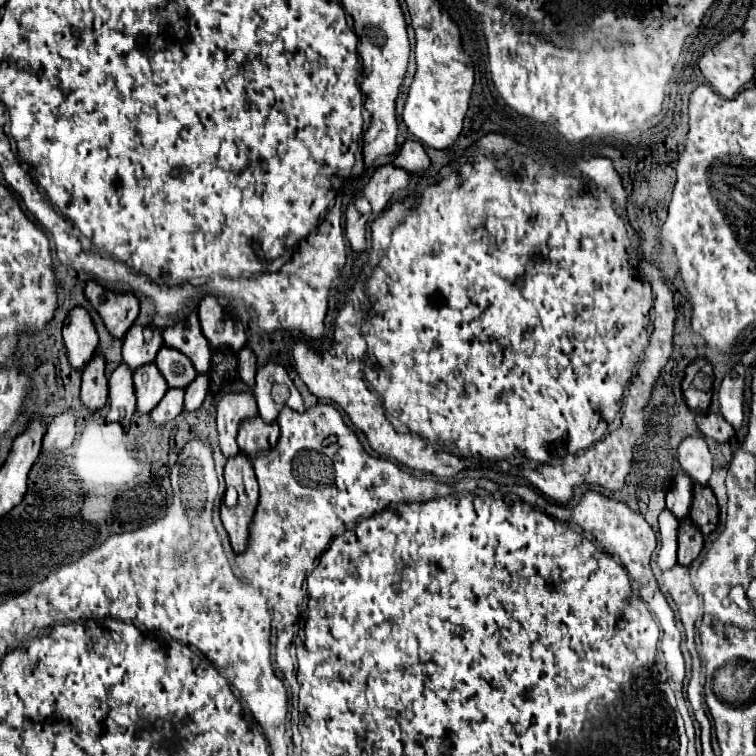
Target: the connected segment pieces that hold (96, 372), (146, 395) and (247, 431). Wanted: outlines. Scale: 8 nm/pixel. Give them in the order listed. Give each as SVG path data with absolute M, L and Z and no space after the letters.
M96 352L82 370L82 392L80 398L88 410L98 410L108 400L108 378L104 374L104 354Z
M144 364L144 368L136 368L134 372L134 388L138 398L138 414L148 414L166 394L168 384L164 384L164 376L156 364Z
M256 416L256 420L246 420L244 424L240 424L238 444L240 450L244 450L250 458L254 458L256 452L260 450L268 450L276 446L278 438L280 438L278 424L264 424L260 416Z

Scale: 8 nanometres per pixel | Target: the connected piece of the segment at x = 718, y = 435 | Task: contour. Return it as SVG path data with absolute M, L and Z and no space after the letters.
M696 414L696 424L704 436L714 438L716 442L728 442L734 434L734 428L720 414Z

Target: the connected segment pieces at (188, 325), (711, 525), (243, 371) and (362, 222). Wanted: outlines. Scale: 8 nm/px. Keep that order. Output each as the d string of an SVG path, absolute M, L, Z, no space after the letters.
M190 312L184 322L176 322L176 324L162 328L162 336L164 336L166 346L184 352L192 360L198 374L208 372L212 348L200 330L196 312Z
M694 484L694 498L692 498L692 522L702 530L704 536L712 534L718 524L718 502L712 488Z
M244 346L244 348L238 352L238 372L240 372L240 378L242 378L248 386L254 386L256 356L254 356L254 352L250 350L250 346Z
M350 204L346 210L346 236L354 250L366 250L366 216Z

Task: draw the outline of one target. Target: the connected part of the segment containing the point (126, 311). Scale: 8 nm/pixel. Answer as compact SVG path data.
M92 280L86 284L86 296L102 316L108 332L116 338L128 332L140 310L140 302L132 292L112 292Z

